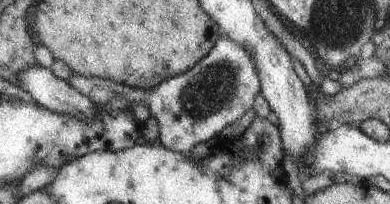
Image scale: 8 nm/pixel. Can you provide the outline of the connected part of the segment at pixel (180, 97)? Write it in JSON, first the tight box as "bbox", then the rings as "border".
{"bbox":[68,35,261,153],"border":[[[221,35],[208,54],[193,67],[181,75],[161,80],[149,90],[74,74],[68,80],[68,84],[89,97],[96,106],[105,105],[115,96],[130,102],[144,102],[149,114],[156,117],[159,122],[161,145],[171,151],[183,153],[190,152],[198,142],[212,139],[226,125],[250,110],[254,96],[261,90],[260,77],[253,65],[253,58],[240,43],[234,42],[226,35]]]}

